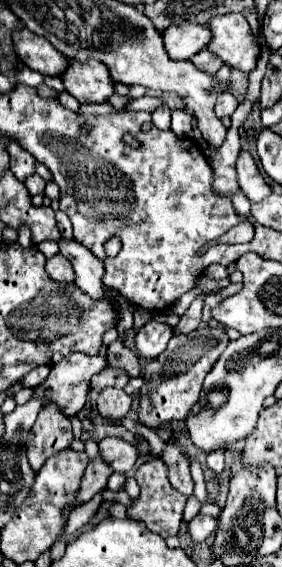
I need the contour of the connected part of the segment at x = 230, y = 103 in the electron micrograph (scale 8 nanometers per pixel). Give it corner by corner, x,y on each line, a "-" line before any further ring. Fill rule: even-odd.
222,92
216,100
216,106
214,106
214,112
218,118
224,118
224,116
232,116
234,110
236,110
238,102
236,98
230,94
230,92

